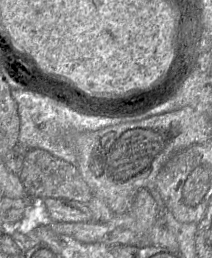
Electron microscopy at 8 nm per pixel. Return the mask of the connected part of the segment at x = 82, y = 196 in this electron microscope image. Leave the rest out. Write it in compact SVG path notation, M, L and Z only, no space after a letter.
M35 148L25 152L19 178L32 200L55 198L74 200L87 204L93 197L90 188L80 175L76 165L56 158L43 149Z

